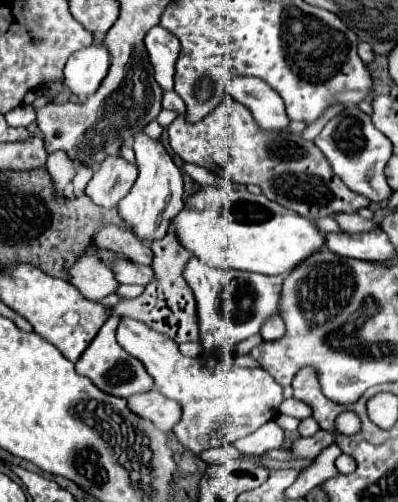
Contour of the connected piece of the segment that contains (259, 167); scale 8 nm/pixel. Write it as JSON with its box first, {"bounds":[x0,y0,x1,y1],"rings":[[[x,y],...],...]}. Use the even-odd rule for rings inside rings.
{"bounds":[168,97,370,219],"rings":[[[226,97],[214,113],[198,125],[190,125],[184,117],[178,117],[168,129],[170,147],[182,159],[206,167],[218,177],[246,185],[254,183],[270,201],[294,209],[308,219],[328,217],[336,211],[354,213],[356,209],[370,205],[366,197],[350,193],[350,189],[330,173],[326,157],[322,157],[312,141],[302,141],[300,135],[292,135],[286,129],[282,133],[258,133],[252,113],[232,97]],[[328,203],[336,203],[336,209],[328,209]]]}

